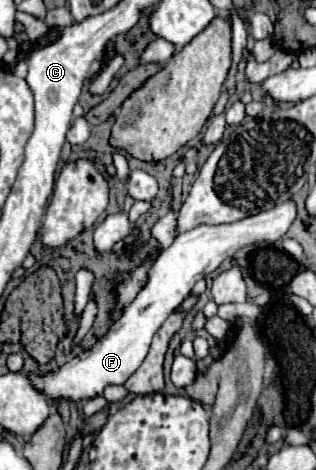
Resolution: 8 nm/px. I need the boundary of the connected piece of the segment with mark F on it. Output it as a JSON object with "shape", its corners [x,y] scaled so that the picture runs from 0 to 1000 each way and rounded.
{"shape":[[[911,423],[892,436],[778,462],[772,470],[747,470],[722,479],[627,479],[620,487],[570,496],[532,530],[506,534],[468,585],[468,606],[430,628],[430,636],[405,649],[405,657],[392,657],[386,674],[342,700],[342,709],[316,717],[297,730],[297,738],[259,747],[228,768],[184,781],[177,789],[139,798],[82,794],[101,823],[133,840],[146,840],[165,857],[190,857],[190,853],[247,857],[266,849],[297,849],[310,840],[329,840],[329,828],[342,819],[392,819],[405,802],[456,768],[487,709],[506,700],[525,674],[570,649],[570,640],[608,619],[627,594],[684,577],[709,551],[728,551],[747,534],[759,534],[778,521],[892,509],[911,496],[918,479],[937,470],[937,457],[943,457],[937,432]]]}

